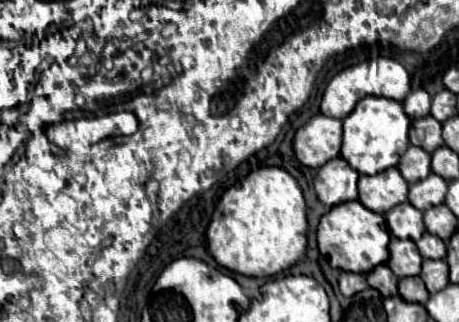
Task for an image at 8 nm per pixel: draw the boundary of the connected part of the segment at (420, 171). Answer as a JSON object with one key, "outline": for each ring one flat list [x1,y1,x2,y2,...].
{"outline":[[409,146,407,152,401,156,397,168,409,184,419,182,421,178,427,178,431,174,431,154,419,146]]}

